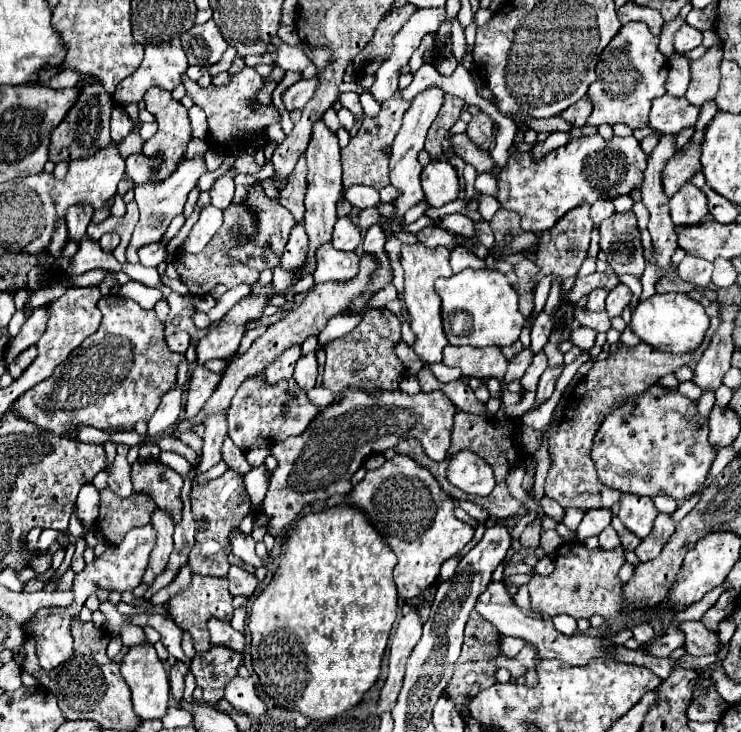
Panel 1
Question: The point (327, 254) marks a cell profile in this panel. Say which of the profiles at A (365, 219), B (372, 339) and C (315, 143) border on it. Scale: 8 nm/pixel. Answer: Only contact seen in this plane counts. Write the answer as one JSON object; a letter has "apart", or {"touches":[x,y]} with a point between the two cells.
{"A":"apart","B":"apart","C":{"touches":[315,251]}}

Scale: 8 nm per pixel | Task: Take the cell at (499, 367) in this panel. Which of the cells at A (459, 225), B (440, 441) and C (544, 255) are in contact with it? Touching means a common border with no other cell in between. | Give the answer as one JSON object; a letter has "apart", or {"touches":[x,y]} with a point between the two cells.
{"A":"apart","B":"apart","C":"apart"}

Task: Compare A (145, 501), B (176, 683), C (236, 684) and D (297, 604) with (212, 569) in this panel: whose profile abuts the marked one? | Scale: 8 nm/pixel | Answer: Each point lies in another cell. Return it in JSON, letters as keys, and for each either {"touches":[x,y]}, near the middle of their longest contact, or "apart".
{"A":"apart","B":"apart","C":"apart","D":"apart"}

